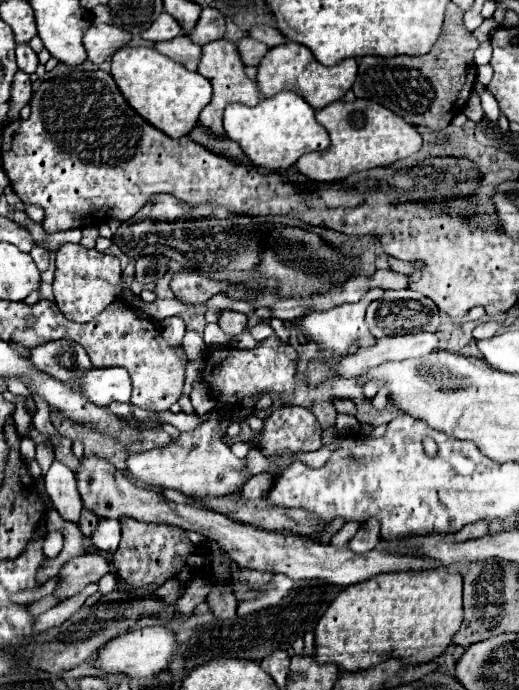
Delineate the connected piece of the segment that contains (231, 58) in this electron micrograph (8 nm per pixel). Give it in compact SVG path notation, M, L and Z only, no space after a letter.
M222 38L222 40L216 40L216 42L210 42L210 44L202 46L202 58L200 58L200 64L198 64L198 72L202 76L206 76L212 82L212 88L214 88L210 104L200 112L200 122L204 126L208 126L214 134L224 134L222 112L224 112L226 104L240 102L240 104L246 104L246 106L256 106L260 102L258 86L256 86L254 80L250 80L246 76L240 52L238 52L236 44L228 38Z

